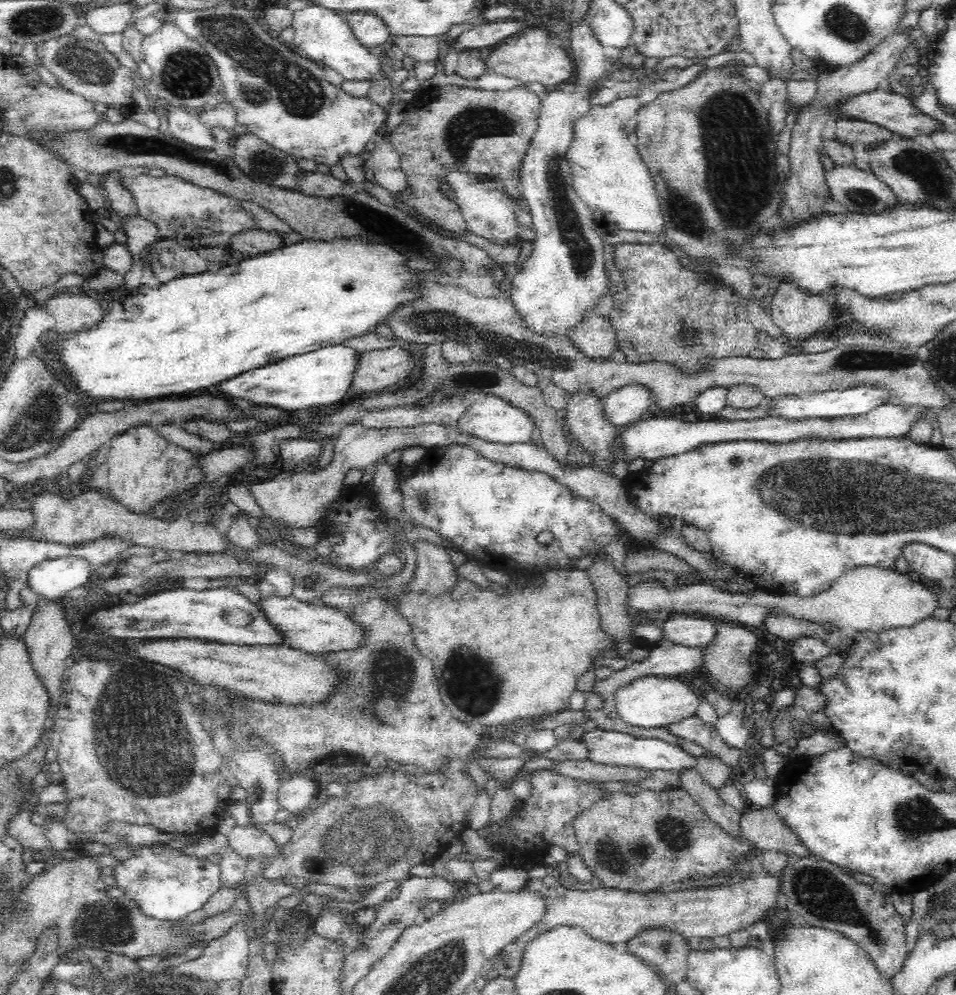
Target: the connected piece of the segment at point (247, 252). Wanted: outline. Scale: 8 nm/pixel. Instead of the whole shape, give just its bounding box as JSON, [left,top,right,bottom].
[230,229,284,257]

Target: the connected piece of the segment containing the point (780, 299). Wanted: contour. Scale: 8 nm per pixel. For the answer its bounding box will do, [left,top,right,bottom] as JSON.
[770,284,831,343]

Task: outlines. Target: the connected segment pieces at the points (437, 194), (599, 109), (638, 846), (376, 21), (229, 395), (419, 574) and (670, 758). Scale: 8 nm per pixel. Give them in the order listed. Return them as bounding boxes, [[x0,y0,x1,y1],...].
[[388,84,541,234],[567,97,666,238],[573,788,753,895],[344,10,392,48],[219,344,359,410],[406,540,455,594],[581,728,698,772]]

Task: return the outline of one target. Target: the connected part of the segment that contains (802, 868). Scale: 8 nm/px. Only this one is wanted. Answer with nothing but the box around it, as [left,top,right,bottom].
[780,854,908,977]

